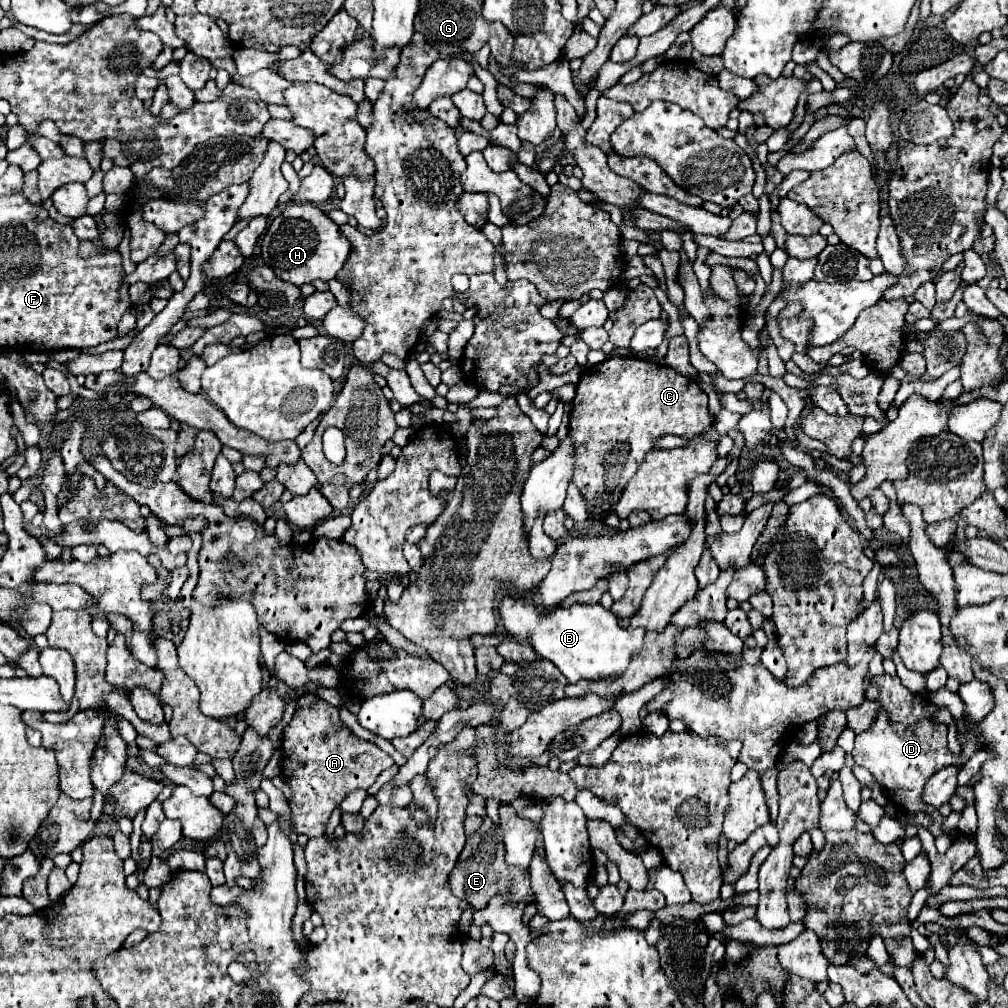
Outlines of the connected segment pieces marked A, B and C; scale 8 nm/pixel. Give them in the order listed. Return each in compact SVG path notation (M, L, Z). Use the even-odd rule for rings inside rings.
M317 700L311 706L299 708L293 714L293 720L289 722L289 730L285 726L283 738L281 738L281 774L285 782L289 784L293 796L289 800L291 806L291 824L297 834L305 834L307 838L317 838L325 834L327 820L331 812L345 800L345 796L357 788L369 788L375 784L377 776L393 766L393 758L385 754L381 748L377 748L371 742L365 742L357 738L343 722L339 716L339 710L325 700Z
M505 596L499 604L499 614L507 634L517 640L529 640L541 658L553 662L563 672L569 684L625 670L633 652L643 646L645 638L643 628L635 628L633 632L621 628L615 614L605 610L601 604L573 604L569 608L557 606L549 612L539 612L539 608L527 598Z
M635 356L611 357L597 366L589 366L581 382L577 384L577 394L573 398L571 410L571 436L575 438L575 474L573 482L579 486L581 494L587 500L587 510L593 520L605 518L605 514L615 510L615 498L623 492L623 486L635 476L637 466L643 462L647 450L655 446L661 436L681 436L695 438L695 434L703 432L713 424L713 416L707 408L707 396L699 388L697 380L681 376L665 364L657 364L653 360L641 360Z

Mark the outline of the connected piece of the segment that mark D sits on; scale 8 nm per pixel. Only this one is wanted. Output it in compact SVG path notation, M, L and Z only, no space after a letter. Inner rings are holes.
M873 676L871 684L879 686L879 696L877 702L883 706L879 710L879 718L867 728L865 732L855 736L855 748L853 748L853 758L859 766L867 768L875 782L879 782L893 806L905 812L929 812L933 816L929 832L933 836L941 836L941 824L945 818L939 816L939 812L927 804L921 802L921 792L923 784L933 776L933 772L947 768L947 766L958 766L961 768L968 759L983 750L983 742L979 739L979 734L967 724L967 734L958 735L961 744L961 755L955 756L947 748L948 726L941 722L931 720L937 712L937 708L925 698L911 694L899 680L899 676Z

